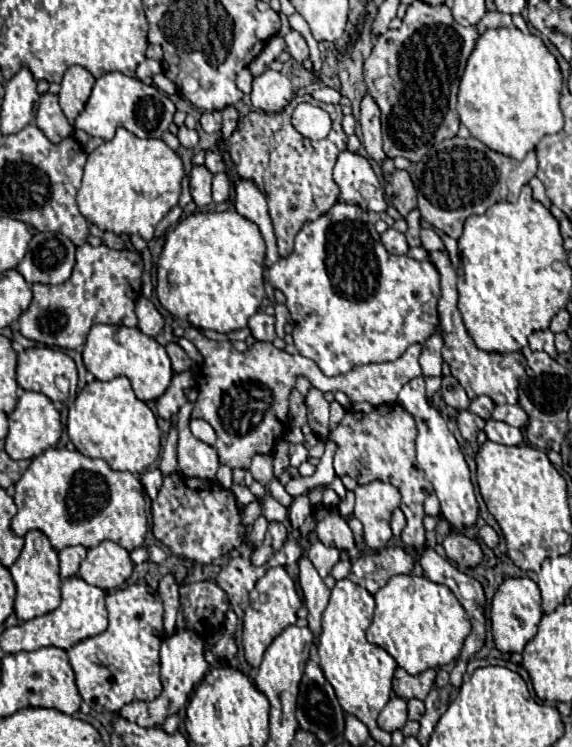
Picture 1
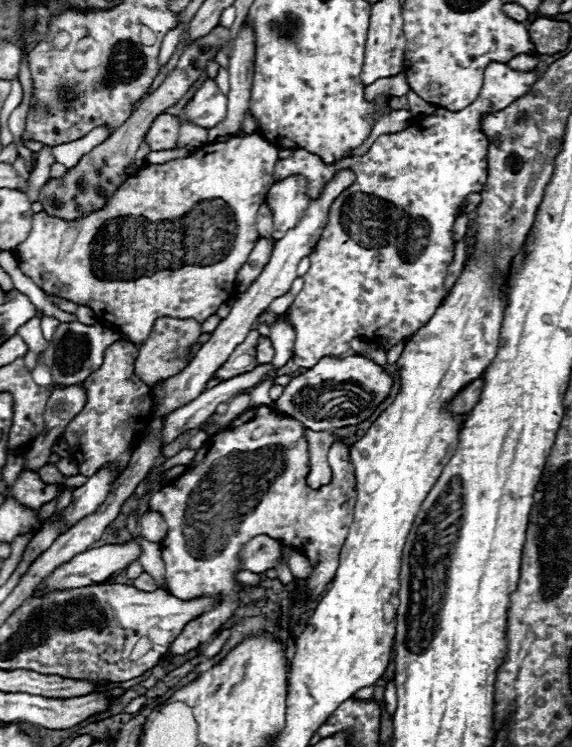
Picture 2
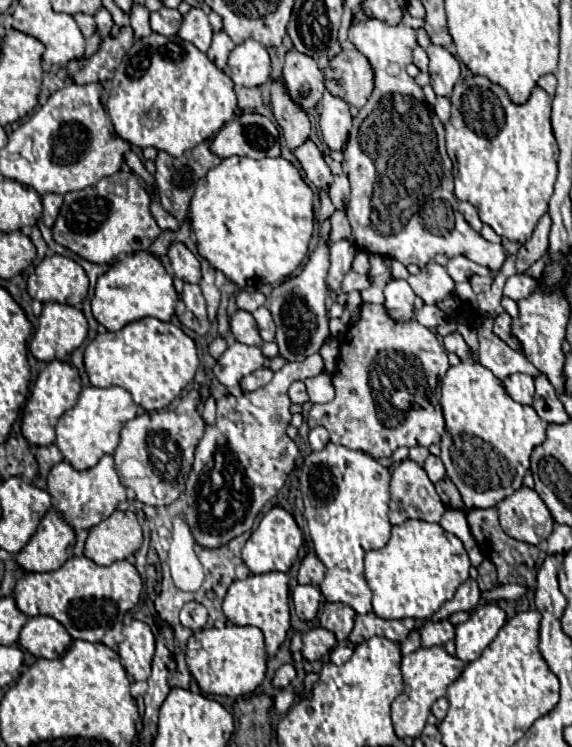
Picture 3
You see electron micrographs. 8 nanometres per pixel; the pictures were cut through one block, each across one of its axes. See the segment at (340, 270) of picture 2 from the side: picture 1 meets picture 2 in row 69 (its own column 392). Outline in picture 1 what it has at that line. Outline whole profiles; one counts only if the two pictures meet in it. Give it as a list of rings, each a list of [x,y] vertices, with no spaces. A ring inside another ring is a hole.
[[[372,482],[356,488],[354,516],[364,524],[364,542],[380,550],[392,538],[390,514],[400,504],[400,492],[392,484]]]

